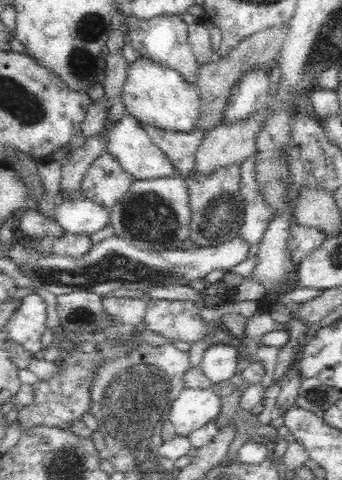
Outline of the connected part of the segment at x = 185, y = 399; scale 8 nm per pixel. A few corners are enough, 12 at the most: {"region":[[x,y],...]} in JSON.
{"region":[[185,388],[169,421],[188,436],[219,418],[219,397],[210,388]]}

